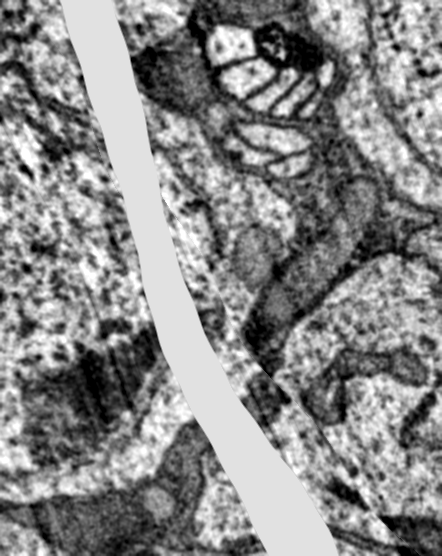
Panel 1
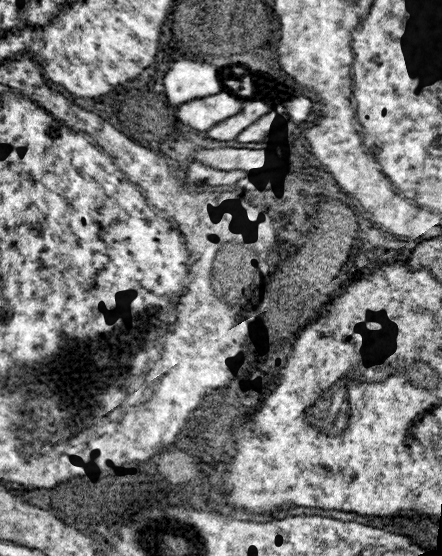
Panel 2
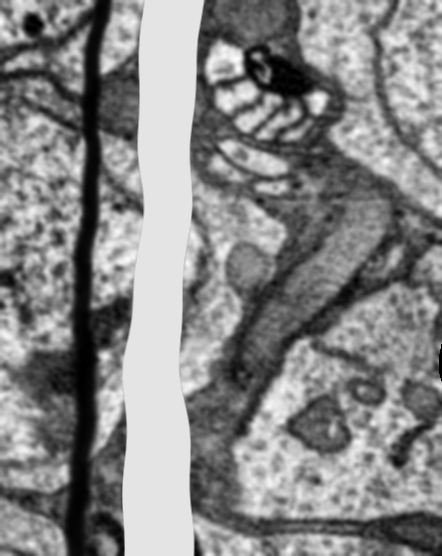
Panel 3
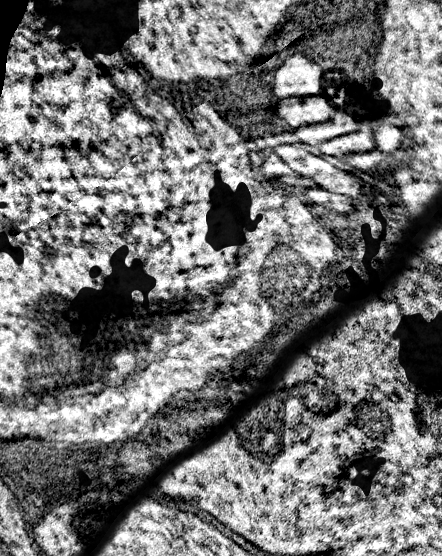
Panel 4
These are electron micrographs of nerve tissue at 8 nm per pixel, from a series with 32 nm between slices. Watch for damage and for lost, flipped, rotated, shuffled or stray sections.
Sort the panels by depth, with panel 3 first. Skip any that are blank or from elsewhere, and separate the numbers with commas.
3, 4, 2, 1

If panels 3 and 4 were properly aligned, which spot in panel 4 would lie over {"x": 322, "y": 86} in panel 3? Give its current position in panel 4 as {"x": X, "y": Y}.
{"x": 392, "y": 121}

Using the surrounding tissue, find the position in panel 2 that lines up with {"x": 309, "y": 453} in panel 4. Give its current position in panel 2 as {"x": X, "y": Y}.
{"x": 377, "y": 419}

